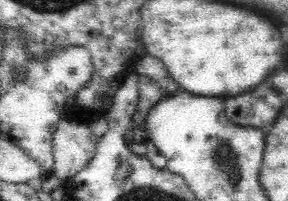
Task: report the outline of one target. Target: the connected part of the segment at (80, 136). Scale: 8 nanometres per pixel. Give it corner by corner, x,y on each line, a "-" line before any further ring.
59,119
52,134
52,153
54,156
51,172
65,182
77,174
96,153
98,136
90,129
90,122
75,122

